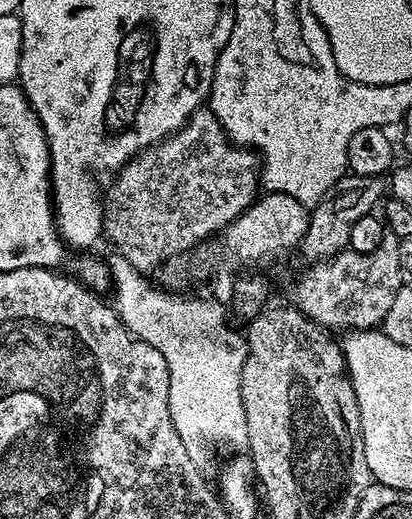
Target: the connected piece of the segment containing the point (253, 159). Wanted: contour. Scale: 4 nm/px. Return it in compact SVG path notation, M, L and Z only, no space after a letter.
M200 108L192 112L180 130L136 154L112 178L115 179L107 194L105 190L102 233L123 253L132 271L147 276L150 270L158 271L171 258L186 255L206 243L251 207L261 190L261 158L254 149L233 144L214 111Z

